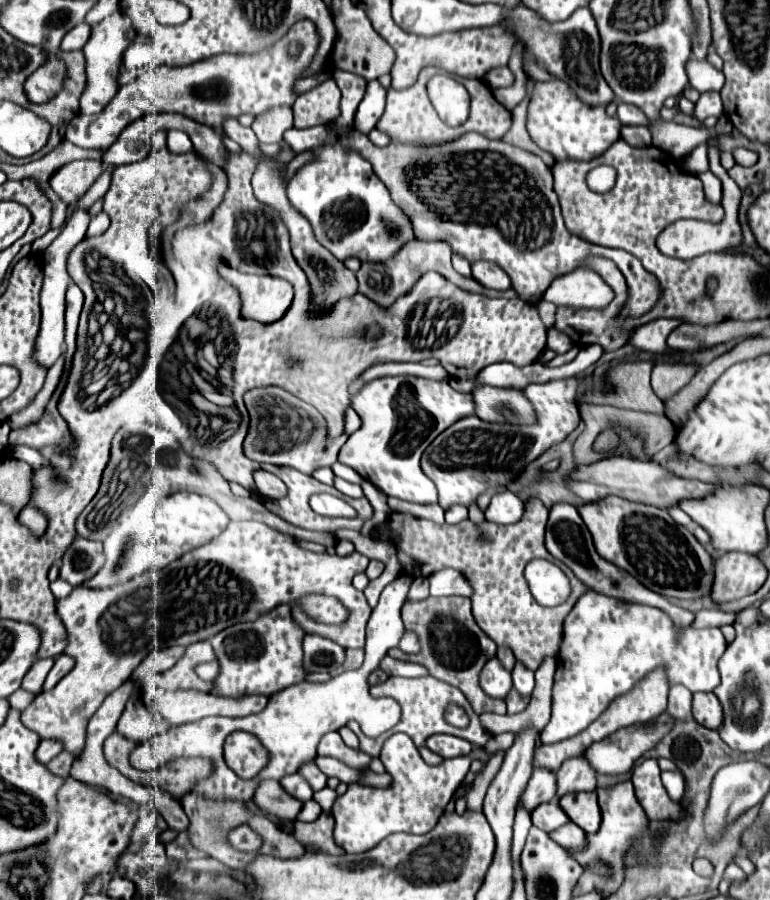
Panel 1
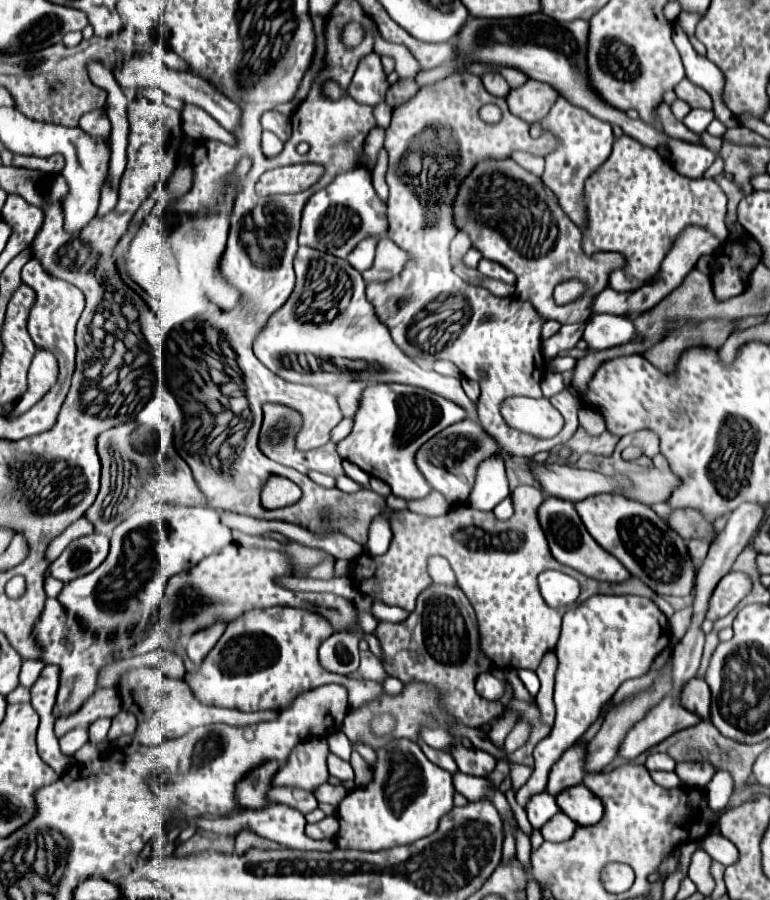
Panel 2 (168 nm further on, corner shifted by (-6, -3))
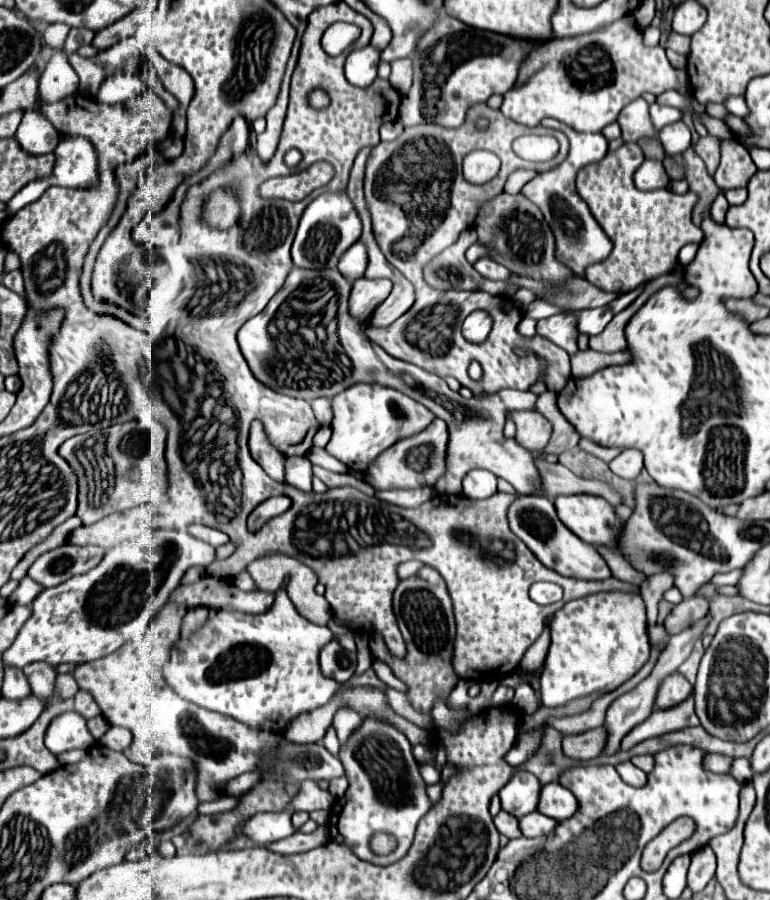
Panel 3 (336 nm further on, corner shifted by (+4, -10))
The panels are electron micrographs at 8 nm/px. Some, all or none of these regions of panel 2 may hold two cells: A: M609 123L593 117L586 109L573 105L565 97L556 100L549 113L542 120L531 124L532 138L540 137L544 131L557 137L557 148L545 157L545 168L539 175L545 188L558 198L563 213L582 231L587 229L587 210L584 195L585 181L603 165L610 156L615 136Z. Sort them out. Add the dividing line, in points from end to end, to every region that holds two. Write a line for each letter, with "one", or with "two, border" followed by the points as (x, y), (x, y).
A: one

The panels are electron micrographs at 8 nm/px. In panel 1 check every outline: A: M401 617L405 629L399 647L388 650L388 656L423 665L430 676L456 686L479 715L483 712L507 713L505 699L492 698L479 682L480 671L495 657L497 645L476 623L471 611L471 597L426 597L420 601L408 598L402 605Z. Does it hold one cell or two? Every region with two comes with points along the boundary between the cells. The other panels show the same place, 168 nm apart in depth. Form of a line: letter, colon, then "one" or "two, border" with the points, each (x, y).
A: two, border (405, 629), (409, 628), (418, 635), (420, 643), (419, 652), (410, 654), (398, 647)

